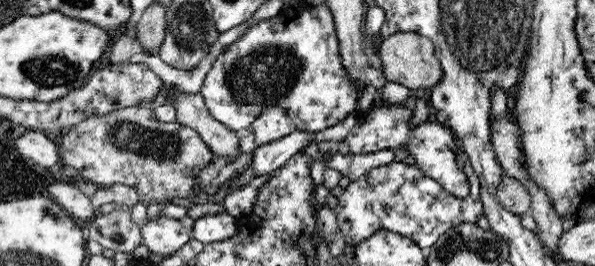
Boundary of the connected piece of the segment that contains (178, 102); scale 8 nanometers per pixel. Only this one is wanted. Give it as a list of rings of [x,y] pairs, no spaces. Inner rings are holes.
[[[161,86],[159,95],[167,96],[167,104],[176,109],[176,121],[195,128],[203,141],[214,151],[232,163],[241,155],[239,138],[232,129],[213,118],[205,105],[201,92],[191,94],[179,89]]]

